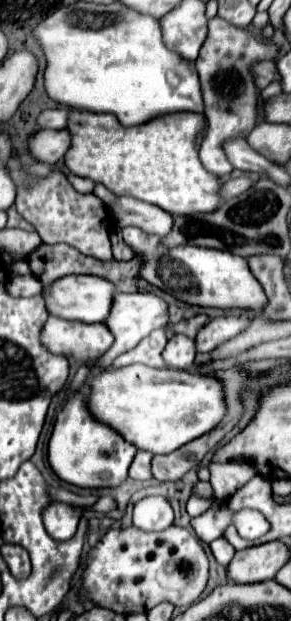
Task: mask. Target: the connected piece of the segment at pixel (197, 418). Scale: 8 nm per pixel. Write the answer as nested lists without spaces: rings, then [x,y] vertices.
[[[143,364],[125,368],[107,368],[89,380],[91,392],[87,404],[93,416],[109,424],[139,450],[167,454],[183,444],[211,432],[227,414],[225,390],[217,376],[189,370],[157,370]]]

